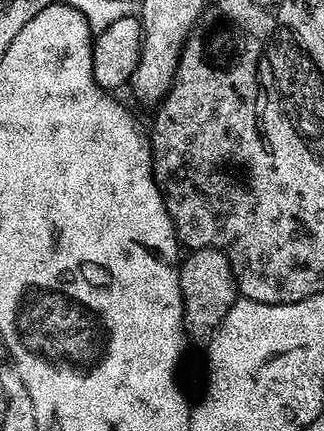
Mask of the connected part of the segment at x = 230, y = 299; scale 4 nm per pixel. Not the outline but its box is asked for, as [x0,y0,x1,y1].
[181,247,239,345]

